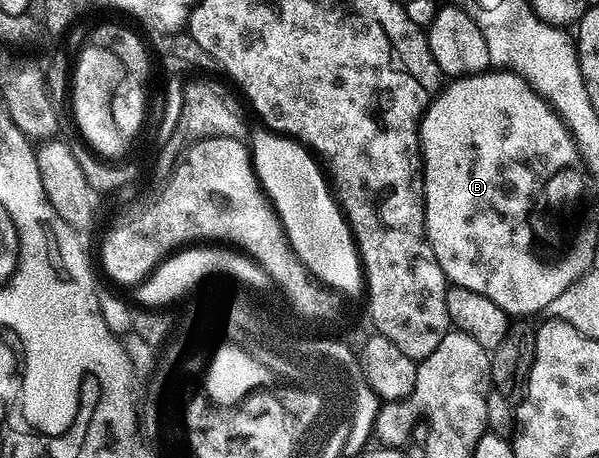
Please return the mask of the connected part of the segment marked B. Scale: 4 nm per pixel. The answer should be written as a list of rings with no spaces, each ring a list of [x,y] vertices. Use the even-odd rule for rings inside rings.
[[[486,70],[476,76],[450,79],[430,99],[429,107],[422,115],[419,131],[421,162],[425,174],[425,238],[429,241],[446,281],[450,285],[475,290],[491,298],[495,306],[513,318],[525,318],[529,316],[528,312],[540,313],[545,310],[549,296],[559,297],[557,288],[561,288],[561,280],[557,280],[557,276],[553,276],[553,272],[545,266],[541,272],[541,300],[509,300],[509,296],[517,296],[517,292],[521,292],[521,284],[517,284],[521,276],[513,272],[514,261],[513,256],[509,256],[509,244],[525,248],[527,232],[521,228],[523,210],[528,204],[530,193],[537,188],[538,181],[554,169],[563,166],[572,169],[573,159],[578,159],[577,141],[569,132],[568,125],[557,115],[553,105],[540,96],[522,76],[510,70]],[[469,236],[497,236],[497,240],[501,240],[501,268],[483,268],[477,260],[471,262],[467,256]]]

